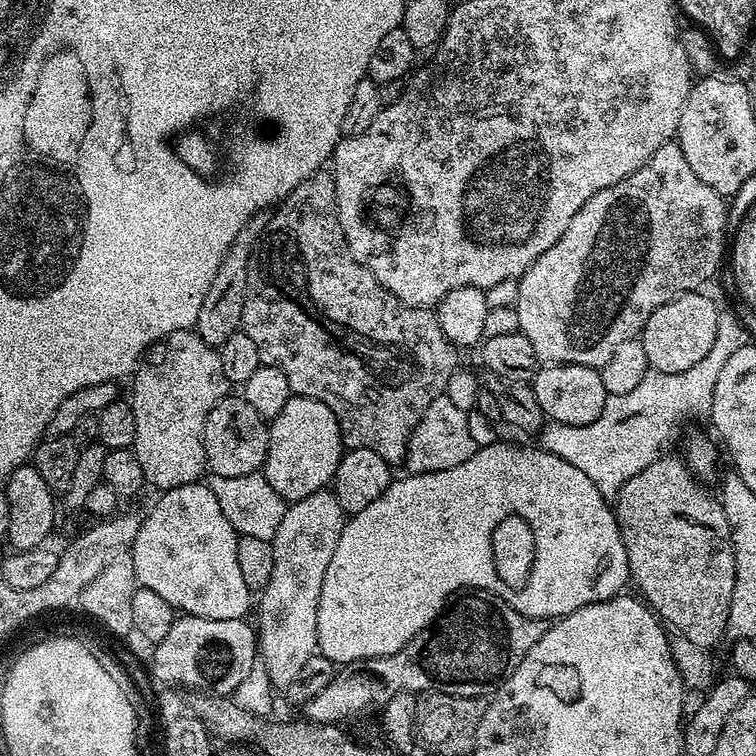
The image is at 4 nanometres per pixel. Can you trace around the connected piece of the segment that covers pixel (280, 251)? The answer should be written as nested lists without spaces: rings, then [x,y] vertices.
[[[328,170],[315,172],[310,178],[306,178],[306,182],[302,182],[289,196],[285,196],[279,207],[269,215],[268,225],[264,227],[260,239],[256,241],[256,246],[252,250],[250,266],[246,274],[246,298],[242,306],[240,322],[242,331],[253,340],[254,346],[258,346],[258,358],[261,364],[269,364],[282,370],[282,374],[286,374],[286,382],[290,382],[290,390],[293,394],[326,402],[326,406],[334,410],[334,418],[340,427],[340,438],[344,442],[345,449],[374,450],[374,454],[378,454],[378,458],[382,458],[389,466],[404,464],[414,426],[418,426],[422,414],[426,414],[426,406],[430,406],[434,398],[447,393],[450,378],[458,370],[456,364],[458,349],[446,338],[446,334],[442,334],[442,326],[438,326],[435,311],[427,307],[411,308],[410,305],[402,303],[398,297],[390,294],[390,290],[386,290],[386,286],[377,282],[374,274],[359,264],[349,252],[336,213],[336,179]]]

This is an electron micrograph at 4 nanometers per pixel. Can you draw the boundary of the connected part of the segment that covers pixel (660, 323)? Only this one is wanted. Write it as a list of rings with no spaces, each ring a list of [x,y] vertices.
[[[703,291],[686,292],[676,296],[670,302],[658,306],[654,314],[646,322],[639,339],[646,346],[646,358],[651,371],[662,374],[682,374],[682,370],[690,370],[697,362],[702,362],[706,354],[710,354],[710,346],[714,346],[714,338],[718,334],[718,318],[721,309]]]

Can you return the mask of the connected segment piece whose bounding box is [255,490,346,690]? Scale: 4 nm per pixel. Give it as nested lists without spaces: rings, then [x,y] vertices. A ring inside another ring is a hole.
[[[321,490],[301,500],[291,501],[285,507],[282,522],[278,522],[278,530],[272,539],[274,570],[270,570],[270,582],[266,582],[264,591],[259,593],[255,609],[260,619],[258,656],[273,689],[288,689],[298,678],[302,666],[317,655],[316,622],[322,578],[326,576],[326,566],[338,546],[345,519],[346,514],[335,492]]]

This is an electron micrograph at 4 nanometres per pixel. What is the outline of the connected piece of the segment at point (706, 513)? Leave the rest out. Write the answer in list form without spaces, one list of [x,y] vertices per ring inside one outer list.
[[[672,454],[661,455],[622,485],[614,497],[616,521],[626,546],[631,583],[640,587],[639,595],[644,603],[673,633],[690,638],[694,646],[712,650],[720,639],[725,639],[728,630],[730,598],[736,577],[732,531],[719,499],[704,489],[707,487],[693,476],[683,459],[675,460],[668,455]]]

